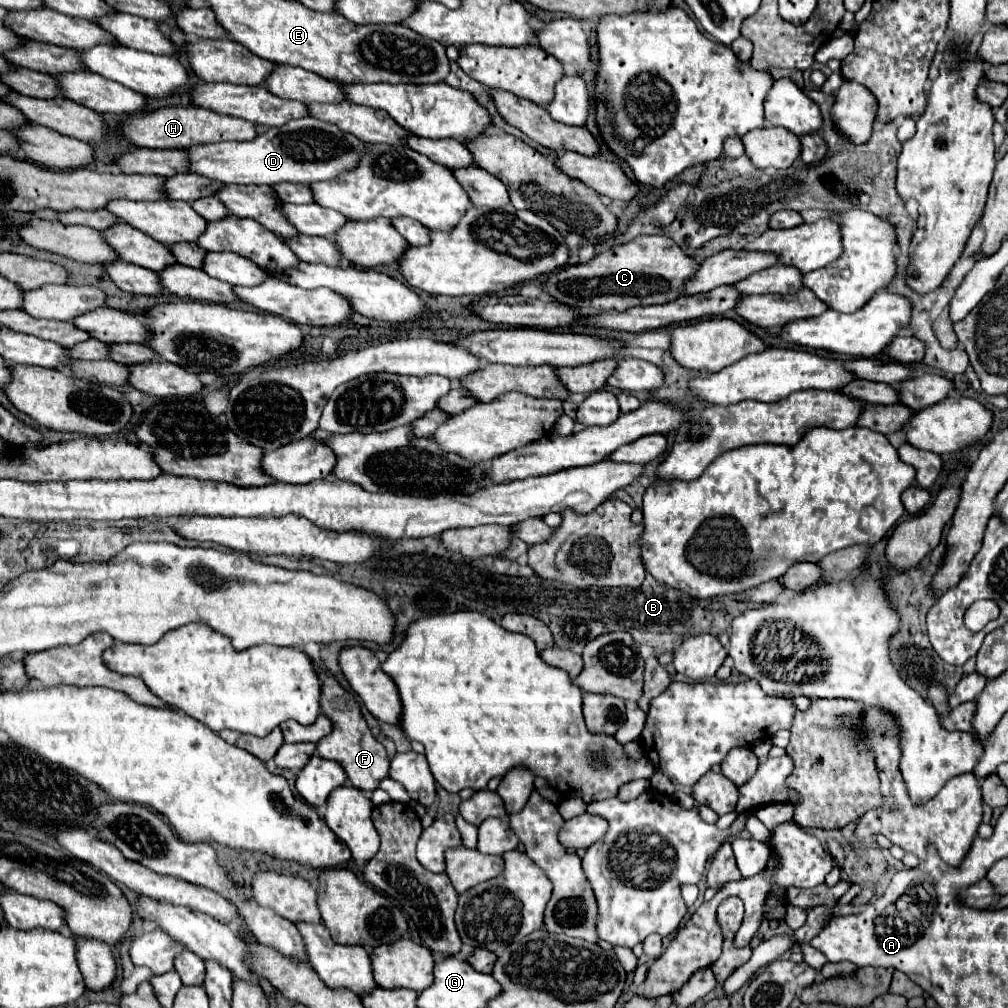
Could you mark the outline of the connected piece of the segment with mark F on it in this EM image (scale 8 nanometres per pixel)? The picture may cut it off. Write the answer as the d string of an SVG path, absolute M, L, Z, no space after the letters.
M312 661L312 663L316 667L316 673L318 673L320 685L322 685L322 697L320 697L322 715L326 715L332 721L332 733L316 743L318 755L340 763L354 787L358 787L362 791L374 791L378 787L380 779L384 779L388 775L390 759L386 755L386 749L382 747L382 743L378 743L372 737L354 695L348 693L344 687L340 687L340 683L334 677L330 677L328 671L322 669L318 661Z

